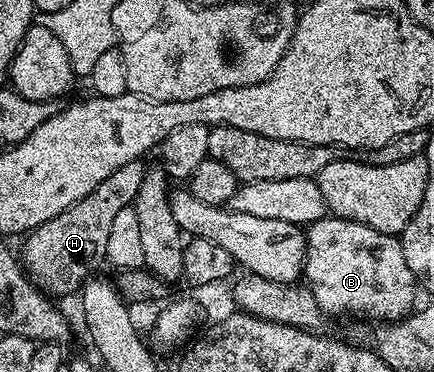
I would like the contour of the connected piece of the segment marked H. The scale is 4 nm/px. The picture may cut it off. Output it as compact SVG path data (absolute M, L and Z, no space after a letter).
M141 160L123 164L123 168L111 172L111 176L107 176L99 188L87 192L83 200L71 204L71 208L59 212L59 216L47 220L47 224L39 224L24 235L25 247L19 250L20 261L26 275L46 295L76 295L96 271L93 269L106 261L107 236L111 233L111 224L120 210L133 205L139 184L143 184L145 179L146 169L146 163Z

